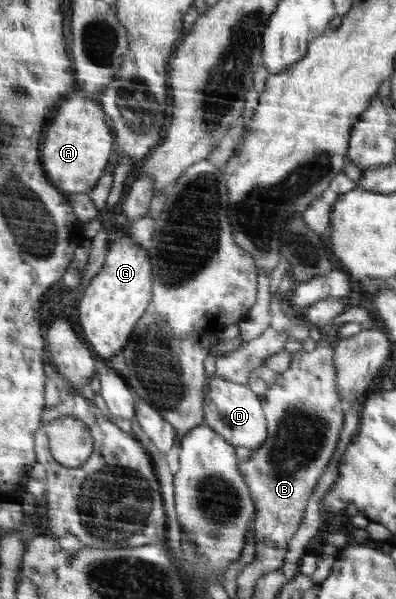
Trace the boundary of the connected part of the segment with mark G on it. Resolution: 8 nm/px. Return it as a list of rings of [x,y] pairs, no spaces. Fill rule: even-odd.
[[[126,233],[120,239],[111,240],[102,269],[90,280],[77,303],[82,335],[104,361],[127,347],[138,321],[150,305],[152,282],[147,248],[134,243]]]

